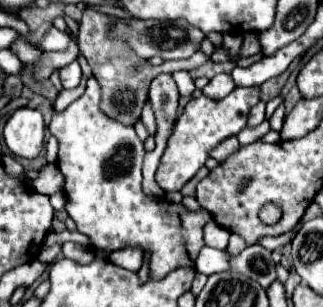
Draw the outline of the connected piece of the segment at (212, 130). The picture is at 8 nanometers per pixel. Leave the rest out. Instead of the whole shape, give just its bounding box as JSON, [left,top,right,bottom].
[156,85,260,191]

